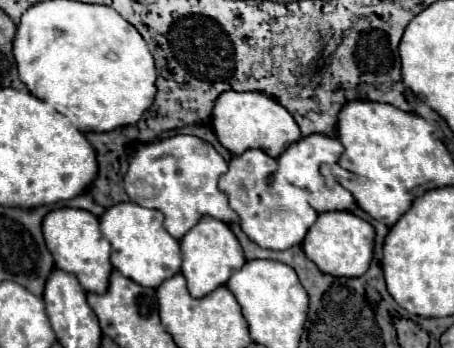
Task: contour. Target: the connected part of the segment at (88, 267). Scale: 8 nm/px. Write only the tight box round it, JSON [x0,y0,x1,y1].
[42,209,112,295]

